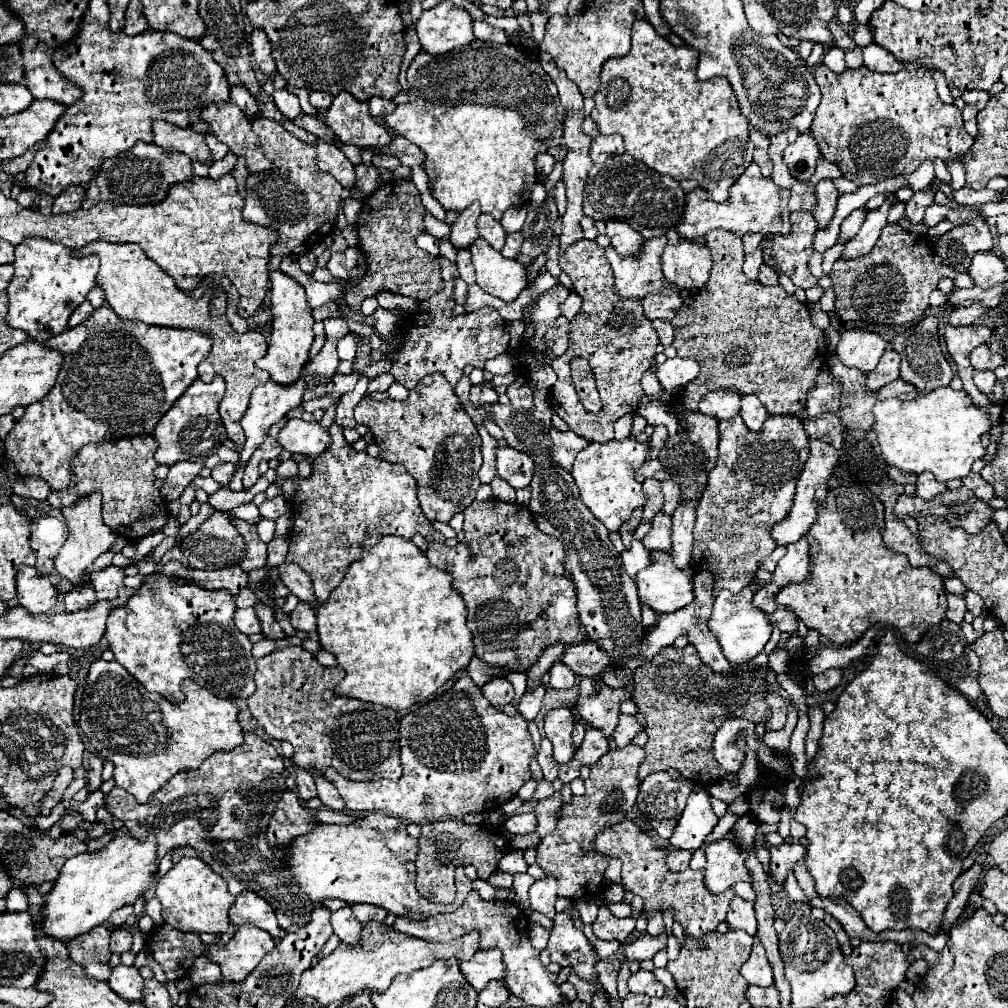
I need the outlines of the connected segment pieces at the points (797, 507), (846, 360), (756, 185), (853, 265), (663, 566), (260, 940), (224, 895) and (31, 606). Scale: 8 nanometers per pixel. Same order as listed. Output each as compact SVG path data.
M810 438L810 440L808 440L808 450L810 450L808 460L806 460L806 464L804 464L804 470L802 470L798 482L796 482L796 496L794 496L794 506L792 506L792 510L790 510L790 516L788 516L786 520L778 522L778 524L772 528L772 536L774 536L774 540L776 540L780 546L786 546L786 544L790 544L790 542L798 542L798 540L808 532L810 524L816 520L816 502L818 502L818 500L822 502L822 500L826 498L826 490L828 490L826 480L830 478L830 474L832 474L834 468L838 466L838 452L836 452L830 444L826 444L826 442L822 442L822 440Z
M846 330L836 346L836 356L844 366L870 372L886 350L882 336L864 330Z
M752 164L734 182L734 188L730 188L730 196L720 204L712 202L704 188L694 188L692 192L688 192L682 218L676 224L676 232L686 240L704 238L706 232L710 232L712 228L722 228L722 230L728 230L736 236L744 236L744 234L752 234L752 232L788 234L790 232L788 198L790 198L788 188L776 186L772 182L772 178L764 178L760 174L760 168L756 164Z
M886 224L868 256L862 260L838 260L832 266L832 288L836 292L836 312L842 320L866 320L876 324L906 324L918 320L930 308L928 296L938 280L948 276L956 288L972 288L974 281L966 273L954 272L946 264L932 260L928 236L912 234L900 224Z
M650 552L650 566L636 574L640 602L668 614L694 600L692 570L678 570L668 552Z
M242 924L228 944L208 944L204 956L220 966L224 980L240 982L272 948L274 940L268 932L254 928L254 924Z
M182 858L178 864L174 864L172 870L158 880L156 898L162 904L162 916L166 924L182 932L208 932L208 934L228 932L230 928L228 910L236 900L236 896L228 892L224 878L218 876L200 858Z
M20 566L16 574L16 596L30 614L48 614L56 606L56 586L32 566Z

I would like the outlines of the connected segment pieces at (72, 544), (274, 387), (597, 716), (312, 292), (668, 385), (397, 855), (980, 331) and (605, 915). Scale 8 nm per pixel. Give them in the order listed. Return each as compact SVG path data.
M98 492L78 500L78 504L74 508L62 508L62 514L66 518L66 526L68 526L68 540L64 542L64 546L60 548L60 552L56 554L56 570L62 578L68 578L74 586L86 586L86 570L88 566L92 566L92 562L104 554L116 540L116 534L104 526L102 516L100 516L100 508L102 508L102 498L98 496Z
M306 366L302 368L302 374L300 374L300 378L298 378L294 384L282 386L282 384L278 384L278 382L268 380L266 384L254 388L252 400L250 400L250 408L248 408L246 414L242 416L242 428L244 428L244 434L246 434L246 444L244 444L242 452L240 452L240 464L246 464L246 462L250 460L252 452L264 442L264 438L268 436L268 428L270 428L274 422L278 422L280 418L286 416L286 412L290 412L292 408L296 408L296 406L302 404L302 396L304 396L304 392L306 392L306 388L308 388L308 386L306 386L306 380L304 380L304 372L306 372Z
M578 676L578 700L574 704L574 708L580 712L580 718L590 722L592 726L596 726L598 730L602 730L602 734L612 740L612 728L618 722L618 704L622 700L628 700L630 694L622 688L610 688L606 684L602 684L602 680L598 676Z
M312 280L312 284L308 284L304 288L306 288L308 304L312 308L318 308L318 306L330 302L330 300L338 302L338 298L344 292L344 286L340 286L340 284L322 284L322 282L316 282L316 280Z
M668 358L664 364L656 366L656 378L666 392L682 390L690 380L698 376L698 362L692 358Z
M368 814L352 824L316 824L308 834L296 836L286 848L272 848L292 874L294 884L316 904L328 898L340 898L348 904L366 902L386 908L398 916L424 920L430 914L452 912L462 906L472 882L464 870L456 868L456 900L452 904L434 904L422 898L414 886L418 840L408 836L408 822L384 814Z
M946 326L946 332L944 332L944 338L946 338L946 344L948 344L948 354L950 358L954 360L956 364L956 374L960 376L960 380L964 382L964 390L972 396L974 404L976 406L990 406L988 398L976 388L976 384L972 382L972 374L974 370L970 368L970 362L968 362L968 354L980 346L980 344L986 344L990 340L990 328L988 326Z
M600 906L600 912L598 912L598 918L596 922L592 924L592 930L594 930L594 936L600 938L600 940L620 940L620 942L626 942L626 938L630 936L630 932L634 932L634 924L636 920L634 918L616 918L608 906Z

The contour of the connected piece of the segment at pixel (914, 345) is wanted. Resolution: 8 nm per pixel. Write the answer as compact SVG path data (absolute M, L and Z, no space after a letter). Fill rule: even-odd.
M926 316L924 320L920 320L916 326L912 326L910 330L898 334L890 346L892 350L896 350L902 358L902 366L900 366L900 378L908 384L912 384L918 392L932 392L938 386L948 386L954 378L952 366L950 362L944 358L942 350L940 350L940 342L938 342L938 320L936 316Z

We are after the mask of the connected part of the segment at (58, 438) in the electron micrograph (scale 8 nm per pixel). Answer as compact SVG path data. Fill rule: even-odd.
M102 304L86 322L50 338L50 348L66 356L56 384L46 398L26 406L24 416L16 420L12 432L4 440L4 458L14 462L22 476L44 478L52 490L60 490L74 484L74 468L70 462L76 458L82 446L90 442L152 434L158 420L198 378L196 368L210 352L210 338L194 330L158 328L142 322L122 320L116 316L110 304Z

